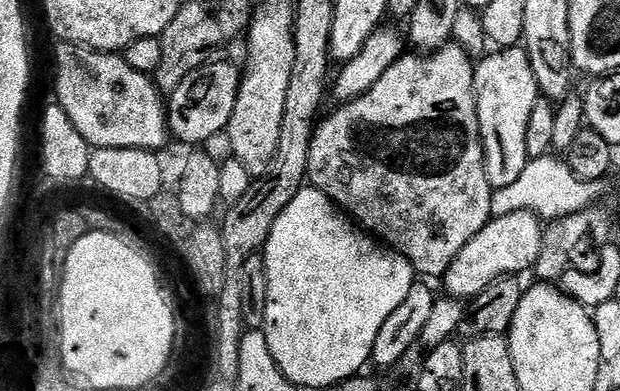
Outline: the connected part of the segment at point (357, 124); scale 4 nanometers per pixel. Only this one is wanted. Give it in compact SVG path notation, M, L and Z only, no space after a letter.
M456 44L443 45L441 49L433 50L429 55L414 55L418 57L410 57L411 55L403 55L396 63L392 63L392 67L388 67L388 71L384 71L384 75L380 75L380 83L382 91L377 89L372 91L369 89L366 93L366 99L362 101L359 97L352 101L348 101L337 106L335 113L327 112L325 116L317 122L314 138L312 139L312 147L308 151L308 171L306 172L309 184L315 189L324 191L324 195L328 195L328 199L334 202L339 209L345 211L365 232L373 235L381 244L389 247L393 252L398 253L404 259L408 259L408 263L414 268L415 274L426 277L445 278L448 267L452 267L452 259L456 259L456 255L460 255L460 251L464 251L464 247L468 247L468 243L476 235L480 235L480 231L486 224L490 222L492 216L492 199L494 198L494 188L488 183L488 175L484 171L484 147L480 139L480 123L478 122L478 112L476 111L476 95L474 94L474 66L475 62L469 55Z

